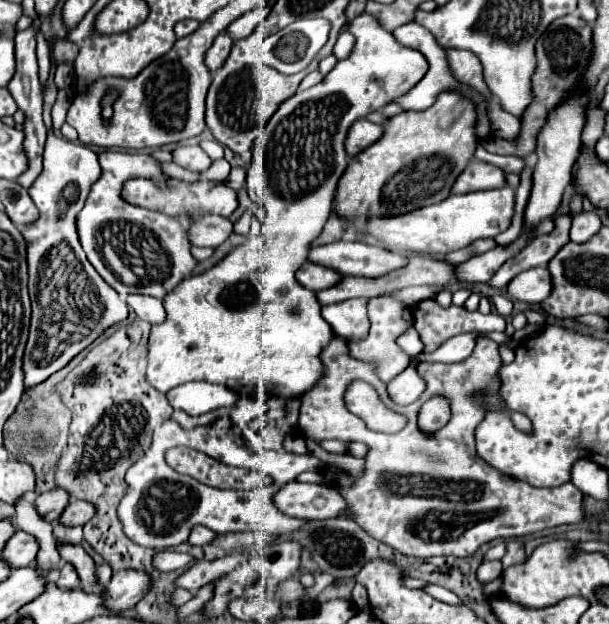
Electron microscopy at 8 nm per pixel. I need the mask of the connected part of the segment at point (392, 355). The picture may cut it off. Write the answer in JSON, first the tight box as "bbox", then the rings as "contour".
{"bbox":[348,297,412,383],"contour":[[[374,297],[368,301],[366,305],[368,309],[368,321],[370,321],[370,329],[368,329],[368,335],[364,339],[358,341],[348,341],[348,351],[354,359],[362,359],[362,361],[372,361],[378,365],[378,375],[384,383],[392,381],[400,371],[404,371],[408,365],[410,365],[410,355],[404,353],[396,339],[406,333],[412,323],[408,319],[404,319],[404,313],[410,309],[406,303],[394,299],[394,297]]]}

